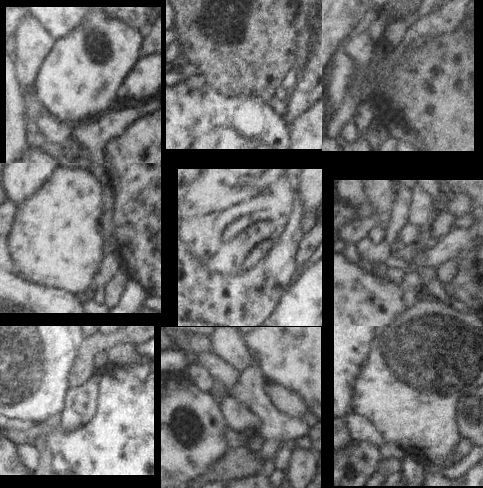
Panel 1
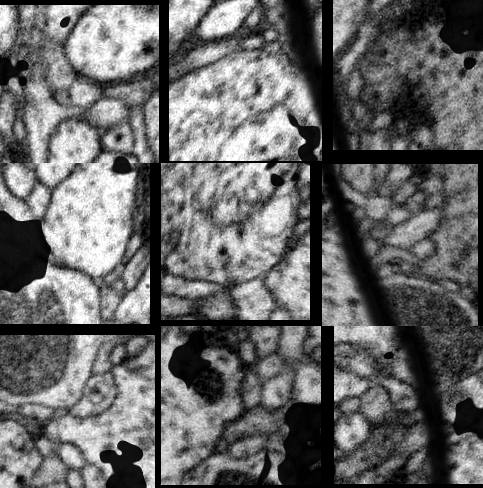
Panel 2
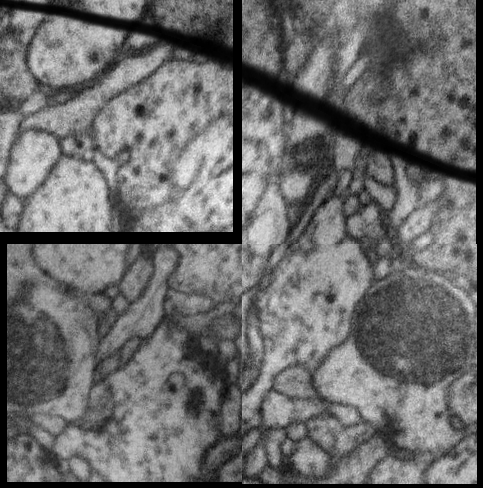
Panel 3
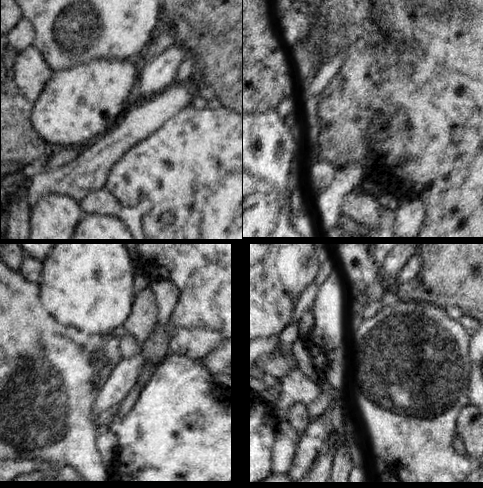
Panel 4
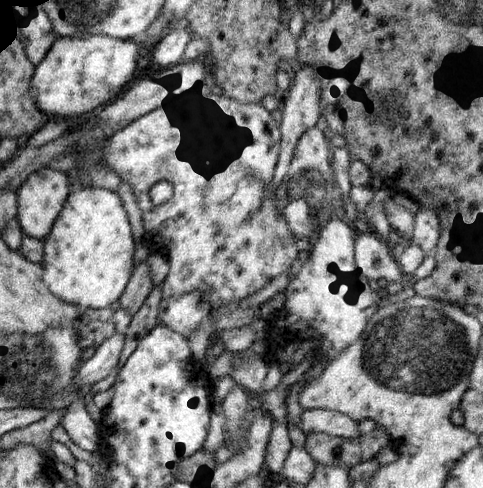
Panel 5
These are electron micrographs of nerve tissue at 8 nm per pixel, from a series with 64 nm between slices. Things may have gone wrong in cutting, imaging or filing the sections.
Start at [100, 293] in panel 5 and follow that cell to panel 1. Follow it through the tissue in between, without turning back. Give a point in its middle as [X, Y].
[56, 240]

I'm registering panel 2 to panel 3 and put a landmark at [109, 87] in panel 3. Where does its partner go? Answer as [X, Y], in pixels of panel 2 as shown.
[178, 71]

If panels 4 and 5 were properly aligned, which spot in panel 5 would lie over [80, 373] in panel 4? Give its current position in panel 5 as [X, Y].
[71, 344]

